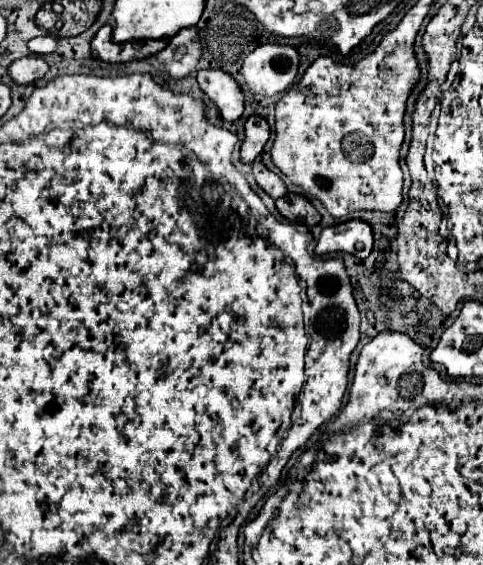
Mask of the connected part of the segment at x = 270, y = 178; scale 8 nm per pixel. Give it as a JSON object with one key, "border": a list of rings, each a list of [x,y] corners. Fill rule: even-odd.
{"border":[[[253,161],[253,175],[259,183],[259,187],[271,197],[271,199],[279,199],[287,193],[285,183],[281,181],[279,175],[275,175],[273,171],[269,171],[261,161]]]}

